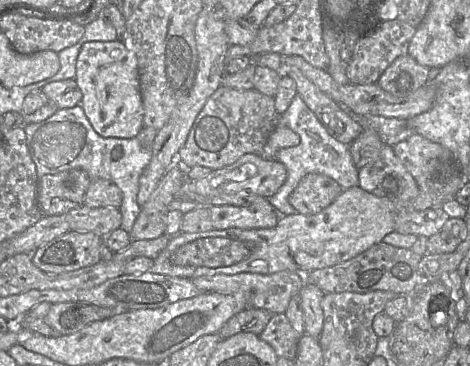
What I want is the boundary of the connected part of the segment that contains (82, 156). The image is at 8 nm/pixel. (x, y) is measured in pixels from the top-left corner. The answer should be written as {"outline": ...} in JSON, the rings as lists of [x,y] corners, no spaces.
{"outline":[[[82,106],[57,110],[49,118],[24,127],[26,143],[37,169],[38,178],[68,169],[83,170],[91,180],[105,179],[115,183],[122,191],[119,208],[122,214],[121,228],[131,235],[136,219],[142,211],[138,205],[139,178],[150,163],[152,148],[141,146],[137,137],[105,138],[92,127]]]}

